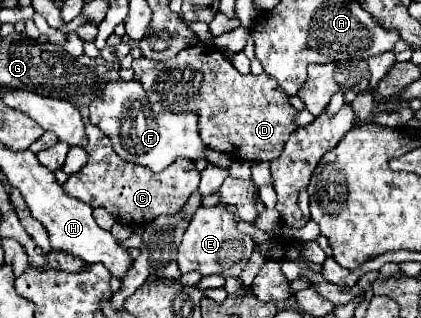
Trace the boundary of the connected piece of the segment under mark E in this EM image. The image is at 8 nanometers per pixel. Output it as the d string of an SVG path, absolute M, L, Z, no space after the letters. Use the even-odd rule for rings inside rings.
M224 205L198 207L178 247L178 269L180 273L198 271L202 275L222 275L224 279L240 277L252 251L254 241L250 239L250 235L244 235L236 229L236 219L226 211Z

